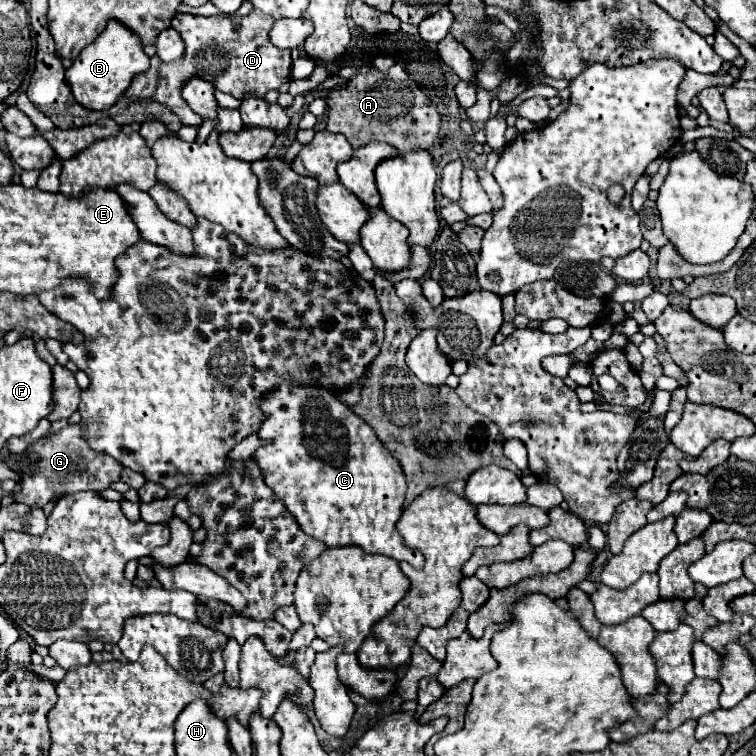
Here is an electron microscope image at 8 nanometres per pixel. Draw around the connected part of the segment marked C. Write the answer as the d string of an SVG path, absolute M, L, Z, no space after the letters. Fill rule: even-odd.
M280 385L272 393L260 397L260 411L264 421L260 423L258 437L268 441L268 449L258 449L252 461L260 467L266 485L284 501L286 509L294 515L304 533L324 541L328 547L358 545L366 553L378 553L396 561L408 561L414 567L424 563L420 551L408 549L396 531L396 521L402 515L402 503L406 493L404 471L400 463L380 445L380 439L372 433L366 421L360 421L348 405L344 405L336 391L320 385Z

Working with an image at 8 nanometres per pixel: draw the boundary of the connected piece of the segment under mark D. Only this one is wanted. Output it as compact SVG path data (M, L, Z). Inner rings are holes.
M254 9L250 17L242 17L238 25L232 25L226 15L202 17L192 13L176 13L172 19L172 27L182 35L186 43L186 55L176 63L162 63L160 85L152 99L172 109L184 125L202 125L202 117L198 113L192 113L192 109L188 109L186 101L180 95L182 85L190 77L206 79L214 87L234 95L236 99L242 99L248 91L256 93L258 97L264 97L266 91L278 89L282 83L290 81L292 57L290 51L282 51L268 41L272 25L274 19L258 9Z

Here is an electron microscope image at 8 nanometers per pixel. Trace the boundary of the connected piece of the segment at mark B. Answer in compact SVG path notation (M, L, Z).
M108 21L104 33L92 41L92 45L86 45L80 55L72 61L72 67L66 69L66 79L70 83L70 89L80 105L86 109L108 109L116 103L116 99L130 87L130 81L136 73L146 71L150 67L150 57L144 53L144 47L140 45L140 39L120 25L120 21Z

